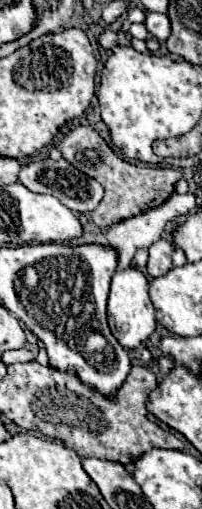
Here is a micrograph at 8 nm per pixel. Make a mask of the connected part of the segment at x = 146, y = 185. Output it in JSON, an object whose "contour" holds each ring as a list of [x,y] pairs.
{"contour":[[[77,126],[75,130],[71,130],[61,140],[59,150],[69,164],[85,172],[87,176],[95,178],[105,188],[103,200],[91,212],[91,220],[99,228],[109,228],[121,220],[143,214],[149,208],[161,206],[173,194],[175,182],[181,178],[181,170],[175,170],[175,168],[151,168],[151,166],[135,166],[135,164],[123,162],[119,156],[115,156],[115,152],[91,126]]]}

